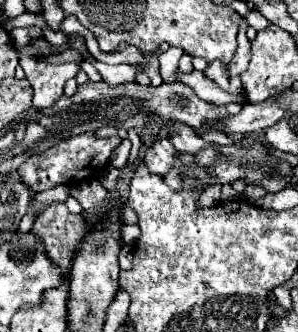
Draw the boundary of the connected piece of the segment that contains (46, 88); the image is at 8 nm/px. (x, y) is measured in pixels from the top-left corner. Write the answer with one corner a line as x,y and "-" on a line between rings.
25,48
19,52
19,64
25,70
25,78
29,80
31,88
35,90
33,108
49,108
53,106
61,94
63,86
69,78
75,78
79,72
79,64
65,62
65,64
43,64
37,62
37,56
43,52
35,52
33,48

